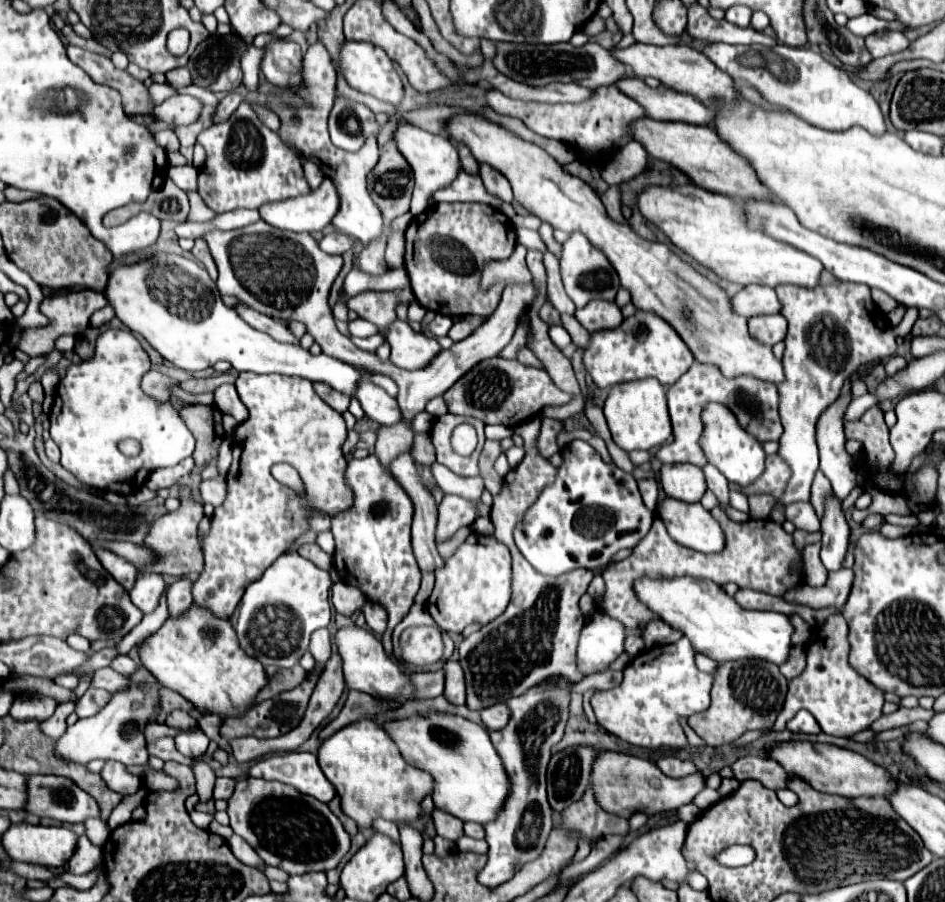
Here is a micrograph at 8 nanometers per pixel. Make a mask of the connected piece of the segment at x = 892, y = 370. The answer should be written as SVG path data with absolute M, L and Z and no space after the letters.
M899 355L891 357L891 359L885 363L885 371L887 371L889 377L891 377L891 375L897 375L903 367L907 367L907 361L905 361L903 357L899 357Z

